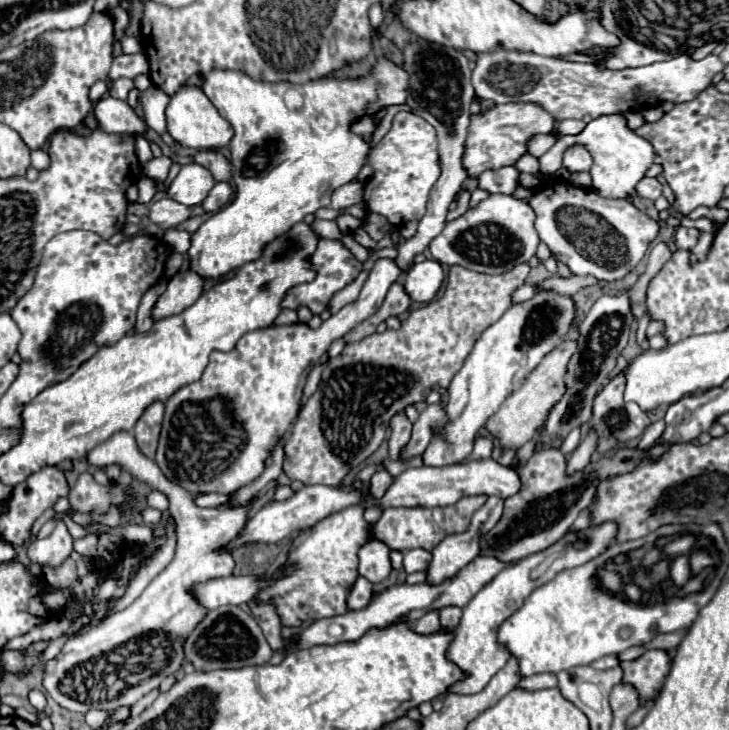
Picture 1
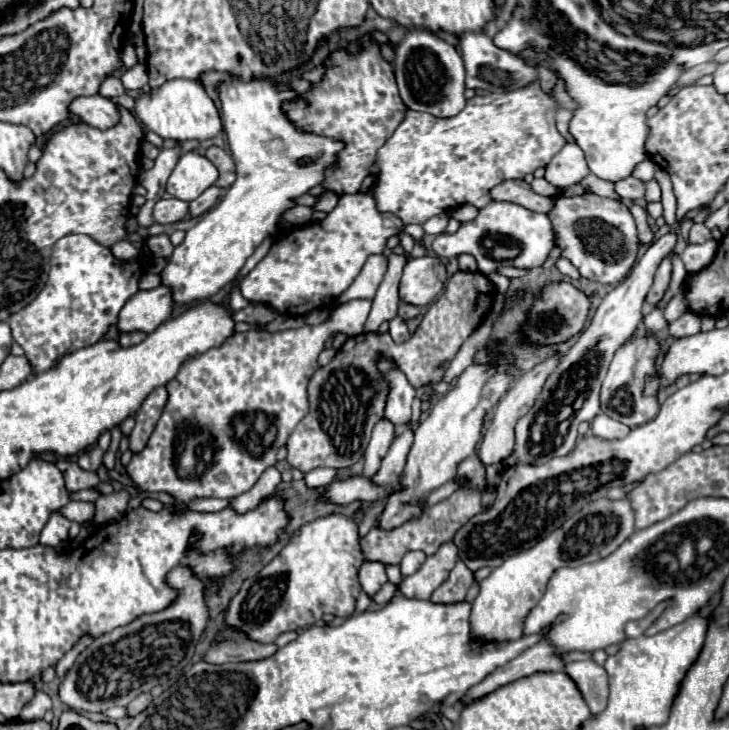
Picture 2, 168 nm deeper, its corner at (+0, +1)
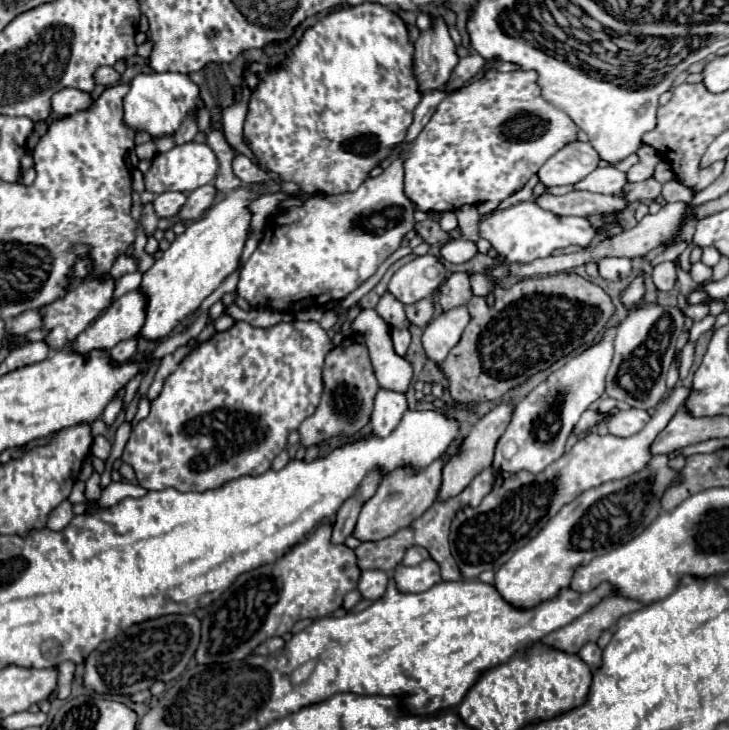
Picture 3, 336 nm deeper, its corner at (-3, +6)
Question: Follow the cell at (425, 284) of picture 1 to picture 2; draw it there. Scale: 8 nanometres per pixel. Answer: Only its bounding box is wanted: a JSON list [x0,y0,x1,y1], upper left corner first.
[400,256,446,306]

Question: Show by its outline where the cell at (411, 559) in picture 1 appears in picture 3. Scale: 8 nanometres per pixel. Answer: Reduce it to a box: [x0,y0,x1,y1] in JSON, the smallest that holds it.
[403,547,429,565]

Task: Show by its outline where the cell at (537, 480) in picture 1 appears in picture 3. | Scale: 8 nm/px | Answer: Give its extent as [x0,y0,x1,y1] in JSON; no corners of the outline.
[449,385,691,579]

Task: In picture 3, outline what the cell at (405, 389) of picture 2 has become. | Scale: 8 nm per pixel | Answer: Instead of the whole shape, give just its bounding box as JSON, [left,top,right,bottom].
[351,309,413,393]

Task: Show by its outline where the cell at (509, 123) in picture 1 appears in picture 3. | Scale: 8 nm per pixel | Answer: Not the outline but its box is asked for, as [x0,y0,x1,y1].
[391,71,577,211]

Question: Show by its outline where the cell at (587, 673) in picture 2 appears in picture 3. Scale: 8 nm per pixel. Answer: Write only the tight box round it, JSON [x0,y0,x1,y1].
[577,643,601,671]

